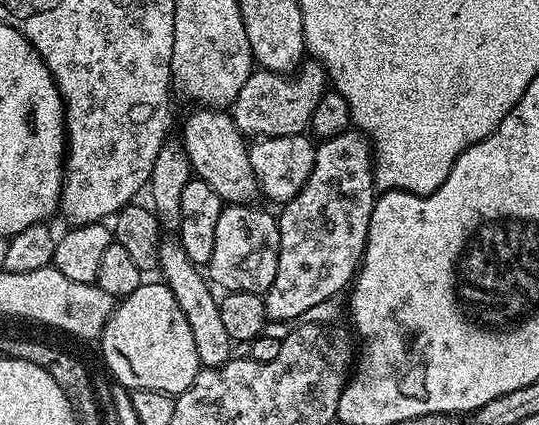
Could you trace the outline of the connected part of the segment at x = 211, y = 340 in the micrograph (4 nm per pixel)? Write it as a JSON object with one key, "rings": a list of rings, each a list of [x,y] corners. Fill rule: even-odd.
{"rings":[[[162,239],[157,268],[165,275],[162,276],[164,284],[171,294],[175,294],[175,302],[179,302],[179,310],[183,310],[187,318],[187,326],[191,326],[191,334],[195,337],[195,354],[199,354],[201,367],[223,366],[234,355],[235,342],[223,327],[223,318],[219,318],[219,300],[216,295],[213,297],[214,289],[210,281],[203,275],[202,269],[187,258],[187,250],[183,250],[180,239]]]}

